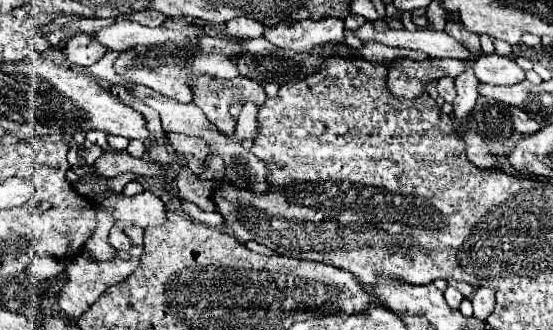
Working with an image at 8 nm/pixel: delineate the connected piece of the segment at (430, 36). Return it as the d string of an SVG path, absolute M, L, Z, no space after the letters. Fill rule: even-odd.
M414 16L412 22L414 22L416 30L386 30L386 32L376 32L374 26L370 22L366 22L362 28L356 30L356 36L362 42L378 40L386 46L420 50L434 58L466 60L470 56L470 50L464 44L456 42L452 36L448 36L444 30L430 28L430 22L426 16Z

